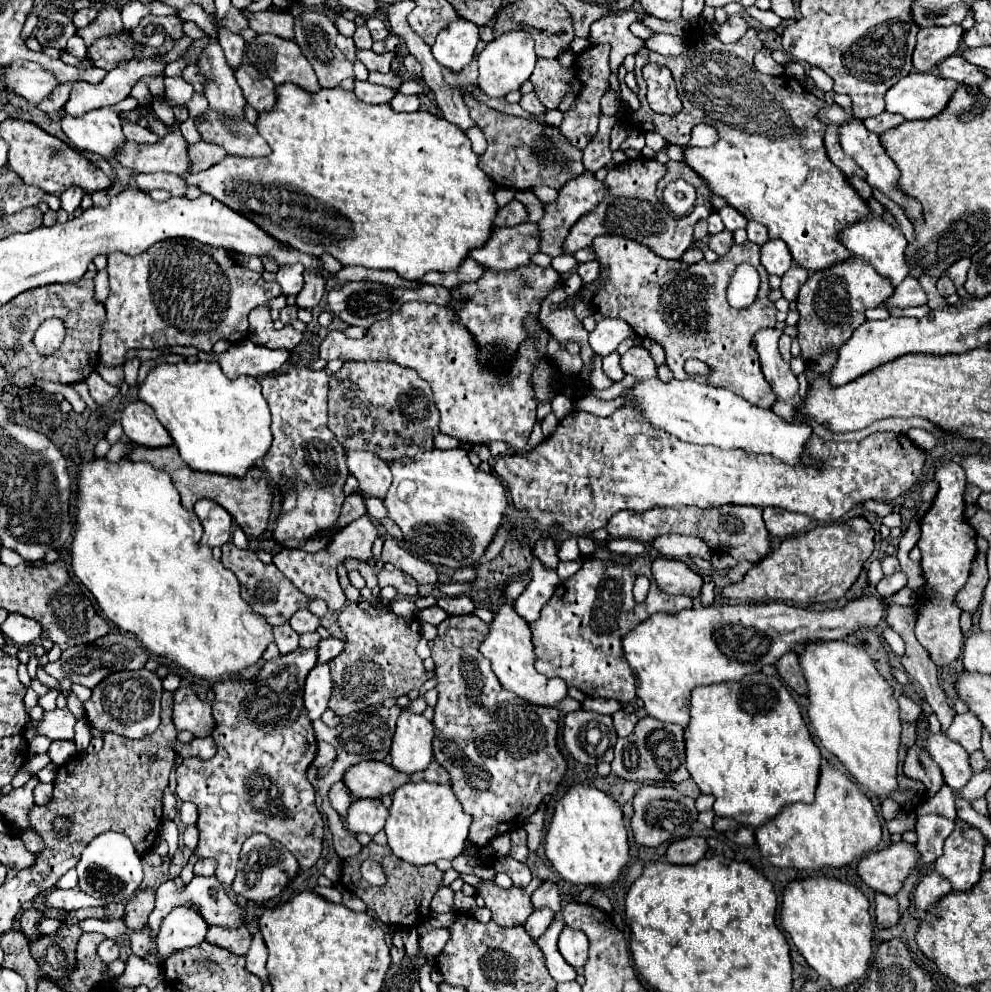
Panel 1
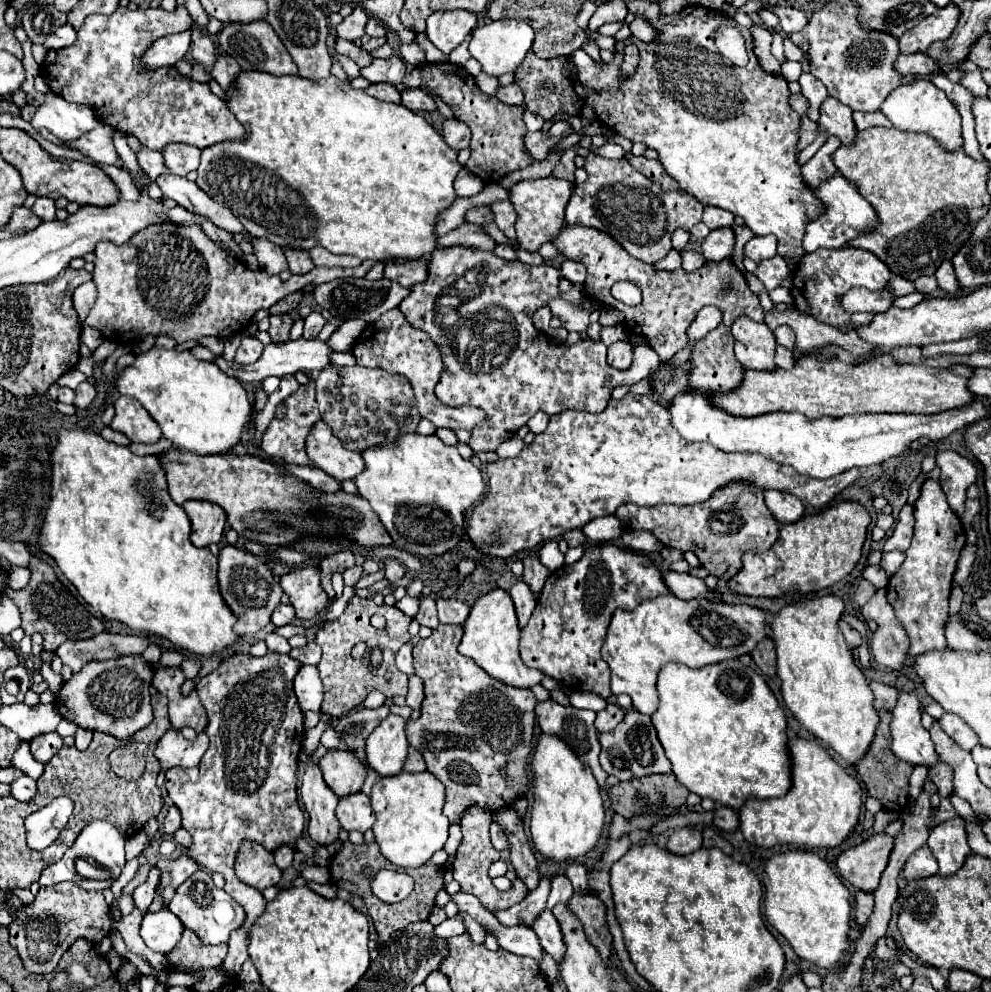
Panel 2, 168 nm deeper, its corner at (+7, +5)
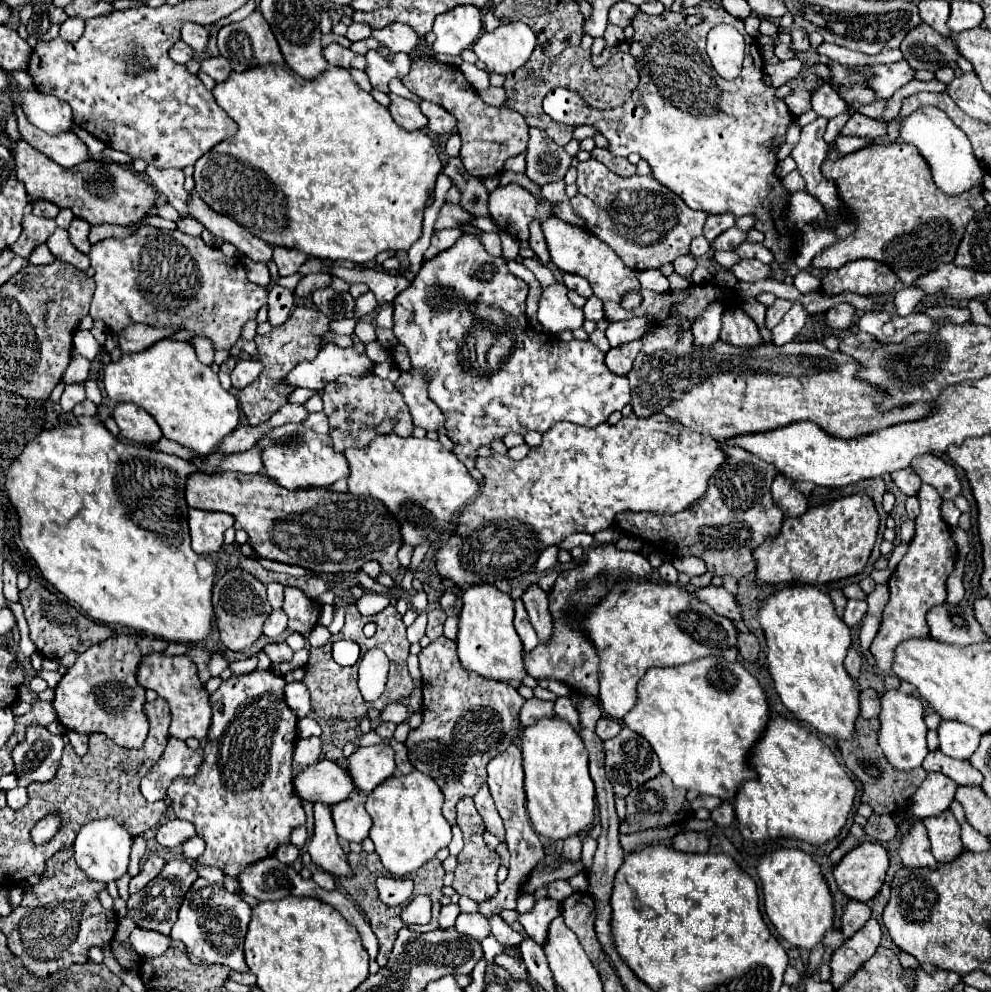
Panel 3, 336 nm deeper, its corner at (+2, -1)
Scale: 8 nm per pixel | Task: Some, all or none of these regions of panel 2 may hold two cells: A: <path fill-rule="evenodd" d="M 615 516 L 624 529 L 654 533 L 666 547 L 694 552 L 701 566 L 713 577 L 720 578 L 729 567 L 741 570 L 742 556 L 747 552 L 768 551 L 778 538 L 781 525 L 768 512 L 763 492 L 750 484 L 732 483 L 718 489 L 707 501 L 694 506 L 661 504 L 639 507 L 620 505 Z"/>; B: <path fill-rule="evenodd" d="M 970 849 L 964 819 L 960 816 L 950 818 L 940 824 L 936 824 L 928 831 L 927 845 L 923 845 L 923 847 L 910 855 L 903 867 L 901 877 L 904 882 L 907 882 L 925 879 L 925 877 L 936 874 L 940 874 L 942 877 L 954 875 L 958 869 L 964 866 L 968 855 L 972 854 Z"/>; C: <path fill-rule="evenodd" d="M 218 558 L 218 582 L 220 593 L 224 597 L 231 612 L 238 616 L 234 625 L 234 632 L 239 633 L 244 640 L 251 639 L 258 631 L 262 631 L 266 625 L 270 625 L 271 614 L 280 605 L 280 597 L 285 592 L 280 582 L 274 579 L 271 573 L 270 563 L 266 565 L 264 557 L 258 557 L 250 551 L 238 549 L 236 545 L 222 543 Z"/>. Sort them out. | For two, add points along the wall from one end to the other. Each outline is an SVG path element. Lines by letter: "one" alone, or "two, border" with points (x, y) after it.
A: one
B: two, border (927, 843), (927, 847), (938, 865), (939, 873)
C: one

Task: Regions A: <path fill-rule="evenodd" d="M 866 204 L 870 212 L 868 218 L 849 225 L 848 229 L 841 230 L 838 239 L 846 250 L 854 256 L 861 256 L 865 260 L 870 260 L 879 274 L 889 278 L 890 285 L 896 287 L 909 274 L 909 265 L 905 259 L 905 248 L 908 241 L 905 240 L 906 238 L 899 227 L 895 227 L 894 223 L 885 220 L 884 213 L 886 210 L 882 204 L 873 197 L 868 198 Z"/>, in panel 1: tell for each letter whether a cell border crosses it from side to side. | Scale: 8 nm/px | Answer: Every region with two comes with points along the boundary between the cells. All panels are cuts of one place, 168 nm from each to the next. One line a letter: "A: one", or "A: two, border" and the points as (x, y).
A: one

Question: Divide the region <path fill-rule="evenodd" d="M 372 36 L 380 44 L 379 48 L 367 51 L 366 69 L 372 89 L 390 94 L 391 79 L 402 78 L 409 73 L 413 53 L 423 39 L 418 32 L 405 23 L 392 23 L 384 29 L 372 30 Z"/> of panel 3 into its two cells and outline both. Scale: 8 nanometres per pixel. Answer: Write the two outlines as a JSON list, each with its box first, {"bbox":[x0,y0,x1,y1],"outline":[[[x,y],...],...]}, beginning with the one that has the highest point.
[{"bbox":[372,23,423,55],"outline":[[[392,23],[384,29],[372,30],[372,36],[380,44],[380,46],[388,47],[391,52],[408,53],[413,55],[417,53],[415,49],[417,45],[422,45],[423,39],[420,38],[418,32],[405,23]]]},{"bbox":[366,46,413,94],"outline":[[[379,46],[367,51],[366,69],[372,89],[390,94],[391,79],[402,78],[409,73],[413,55],[391,52],[388,47]]]}]

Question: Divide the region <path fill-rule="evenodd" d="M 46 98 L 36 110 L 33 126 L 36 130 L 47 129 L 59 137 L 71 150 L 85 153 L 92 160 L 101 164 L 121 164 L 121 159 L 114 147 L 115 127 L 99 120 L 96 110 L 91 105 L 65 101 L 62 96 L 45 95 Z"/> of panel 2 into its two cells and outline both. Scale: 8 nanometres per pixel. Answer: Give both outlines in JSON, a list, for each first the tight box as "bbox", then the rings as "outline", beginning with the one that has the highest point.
[{"bbox":[32,96,98,145],"outline":[[[45,96],[32,122],[36,130],[45,128],[67,145],[98,125],[98,115],[91,105],[65,101],[62,96]]]},{"bbox":[67,120,121,165],"outline":[[[99,120],[89,133],[80,137],[77,141],[67,143],[71,150],[85,153],[92,160],[101,164],[117,165],[121,164],[121,159],[114,147],[115,127]]]}]

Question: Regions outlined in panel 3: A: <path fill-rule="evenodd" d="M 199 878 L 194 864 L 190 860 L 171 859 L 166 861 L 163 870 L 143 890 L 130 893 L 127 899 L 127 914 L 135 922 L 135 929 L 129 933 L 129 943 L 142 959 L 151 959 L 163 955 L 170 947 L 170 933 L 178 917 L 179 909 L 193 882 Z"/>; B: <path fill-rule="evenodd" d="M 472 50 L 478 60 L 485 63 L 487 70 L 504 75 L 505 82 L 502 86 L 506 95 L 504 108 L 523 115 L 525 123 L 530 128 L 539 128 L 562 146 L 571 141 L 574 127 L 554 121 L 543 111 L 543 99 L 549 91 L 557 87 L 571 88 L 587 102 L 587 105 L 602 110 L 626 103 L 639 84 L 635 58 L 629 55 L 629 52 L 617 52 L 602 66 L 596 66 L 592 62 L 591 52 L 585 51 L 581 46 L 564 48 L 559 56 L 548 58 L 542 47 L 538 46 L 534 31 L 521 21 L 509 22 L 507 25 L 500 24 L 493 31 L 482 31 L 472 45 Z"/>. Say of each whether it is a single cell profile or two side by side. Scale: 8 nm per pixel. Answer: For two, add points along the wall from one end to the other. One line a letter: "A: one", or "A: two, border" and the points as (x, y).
A: two, border (137, 927), (158, 931), (169, 936)
B: two, border (537, 46), (523, 64), (504, 76)

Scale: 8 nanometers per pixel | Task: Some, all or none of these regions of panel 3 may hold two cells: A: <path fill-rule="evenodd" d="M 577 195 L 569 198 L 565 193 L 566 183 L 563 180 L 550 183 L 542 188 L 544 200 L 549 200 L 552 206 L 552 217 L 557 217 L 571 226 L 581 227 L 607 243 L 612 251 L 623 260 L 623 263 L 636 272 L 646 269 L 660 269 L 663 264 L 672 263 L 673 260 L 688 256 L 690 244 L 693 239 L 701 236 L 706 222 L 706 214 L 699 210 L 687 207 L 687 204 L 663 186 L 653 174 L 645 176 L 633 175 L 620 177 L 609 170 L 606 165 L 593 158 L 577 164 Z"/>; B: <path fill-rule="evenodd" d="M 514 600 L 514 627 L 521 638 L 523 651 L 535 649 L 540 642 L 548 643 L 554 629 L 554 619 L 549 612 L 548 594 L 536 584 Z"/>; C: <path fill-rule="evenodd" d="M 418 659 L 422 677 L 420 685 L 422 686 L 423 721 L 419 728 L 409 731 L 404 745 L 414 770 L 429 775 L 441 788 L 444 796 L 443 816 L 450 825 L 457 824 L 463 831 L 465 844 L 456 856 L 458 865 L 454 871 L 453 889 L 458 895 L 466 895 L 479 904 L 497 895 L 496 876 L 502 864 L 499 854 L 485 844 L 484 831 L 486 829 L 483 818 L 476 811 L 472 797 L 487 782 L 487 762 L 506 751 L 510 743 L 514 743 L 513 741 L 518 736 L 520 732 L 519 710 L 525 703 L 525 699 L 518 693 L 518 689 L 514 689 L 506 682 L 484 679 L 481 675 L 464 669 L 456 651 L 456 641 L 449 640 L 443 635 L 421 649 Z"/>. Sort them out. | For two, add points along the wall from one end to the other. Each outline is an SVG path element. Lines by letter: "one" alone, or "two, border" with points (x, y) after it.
A: two, border (570, 198), (569, 202), (574, 212), (583, 219), (588, 229)
B: two, border (519, 598), (522, 600), (529, 622), (540, 641)
C: two, border (471, 797), (464, 796), (455, 805), (456, 823)

